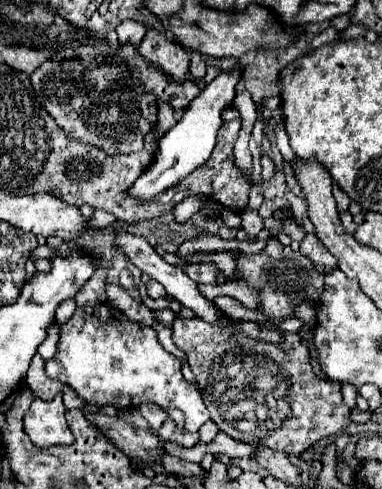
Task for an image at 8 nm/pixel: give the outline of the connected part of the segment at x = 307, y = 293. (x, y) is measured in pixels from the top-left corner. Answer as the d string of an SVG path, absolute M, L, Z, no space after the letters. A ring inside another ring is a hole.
M270 237L266 241L266 249L262 253L238 253L236 277L258 289L258 311L276 321L294 317L294 309L304 301L318 303L324 291L324 275L314 267L314 263L308 257L292 251L290 247L282 247L282 243L276 237Z

